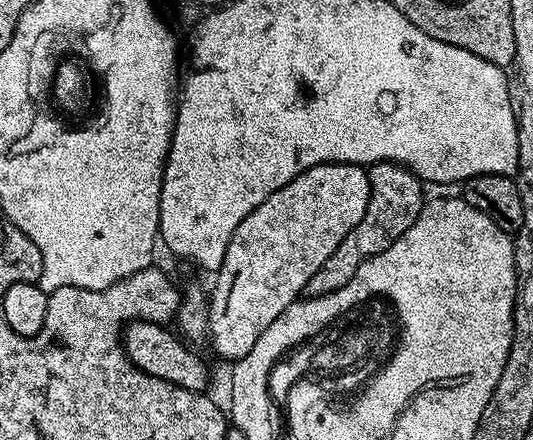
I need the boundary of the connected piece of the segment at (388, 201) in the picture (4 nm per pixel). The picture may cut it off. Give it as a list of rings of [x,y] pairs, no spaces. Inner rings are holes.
[[[376,162],[367,167],[367,172],[370,180],[370,200],[366,204],[366,212],[362,220],[358,220],[358,224],[350,228],[346,240],[342,240],[342,244],[338,244],[338,248],[330,252],[330,260],[326,260],[326,264],[322,264],[322,268],[318,268],[314,276],[310,276],[304,289],[307,297],[317,298],[350,284],[360,265],[370,256],[386,252],[386,248],[390,248],[390,244],[394,244],[394,240],[398,240],[402,232],[412,229],[414,220],[418,220],[422,212],[426,201],[426,186],[415,172],[407,170],[397,162]]]

